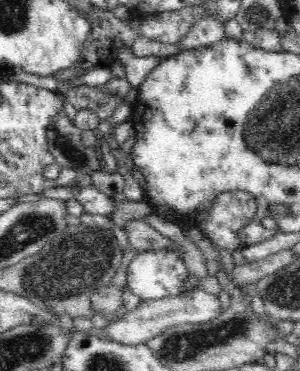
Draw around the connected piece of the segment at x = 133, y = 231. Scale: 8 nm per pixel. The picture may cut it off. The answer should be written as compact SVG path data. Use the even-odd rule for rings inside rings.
M141 219L126 222L124 227L132 247L140 251L161 250L174 247L173 240L159 233Z

